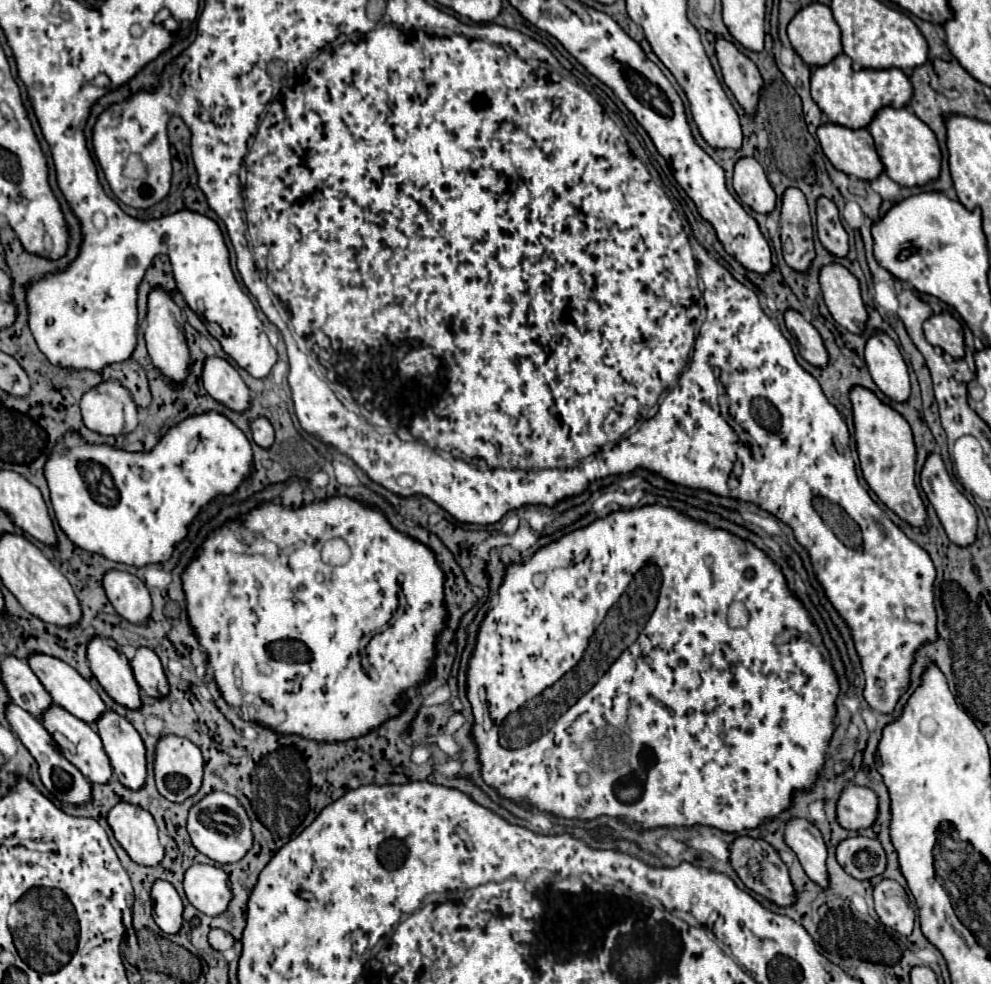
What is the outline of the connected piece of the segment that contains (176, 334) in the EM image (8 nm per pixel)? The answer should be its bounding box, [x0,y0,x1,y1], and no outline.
[144,287,190,383]

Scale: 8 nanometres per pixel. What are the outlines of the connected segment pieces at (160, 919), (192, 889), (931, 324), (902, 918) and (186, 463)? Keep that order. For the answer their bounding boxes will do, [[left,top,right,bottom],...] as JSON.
[[152,881,184,933],[184,863,232,917],[924,313,964,357],[874,879,914,935],[44,411,252,567]]

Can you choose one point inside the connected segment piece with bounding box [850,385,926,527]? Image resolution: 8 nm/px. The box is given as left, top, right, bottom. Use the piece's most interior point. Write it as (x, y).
(884, 442)

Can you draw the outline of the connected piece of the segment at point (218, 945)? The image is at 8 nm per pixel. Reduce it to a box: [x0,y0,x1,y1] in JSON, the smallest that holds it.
[208,929,234,951]

